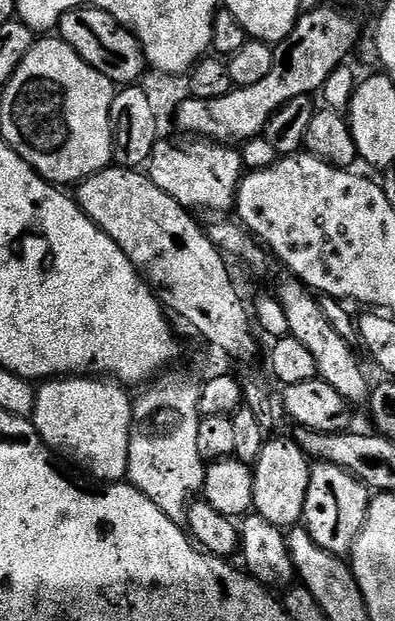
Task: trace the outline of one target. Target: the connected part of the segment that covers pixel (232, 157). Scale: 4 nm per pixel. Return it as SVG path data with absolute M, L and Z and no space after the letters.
M162 137L150 154L148 174L157 187L164 189L168 197L180 201L182 207L226 211L235 206L244 168L242 156L235 148L209 141L195 141L190 137L182 137L179 143L169 143L166 137Z

